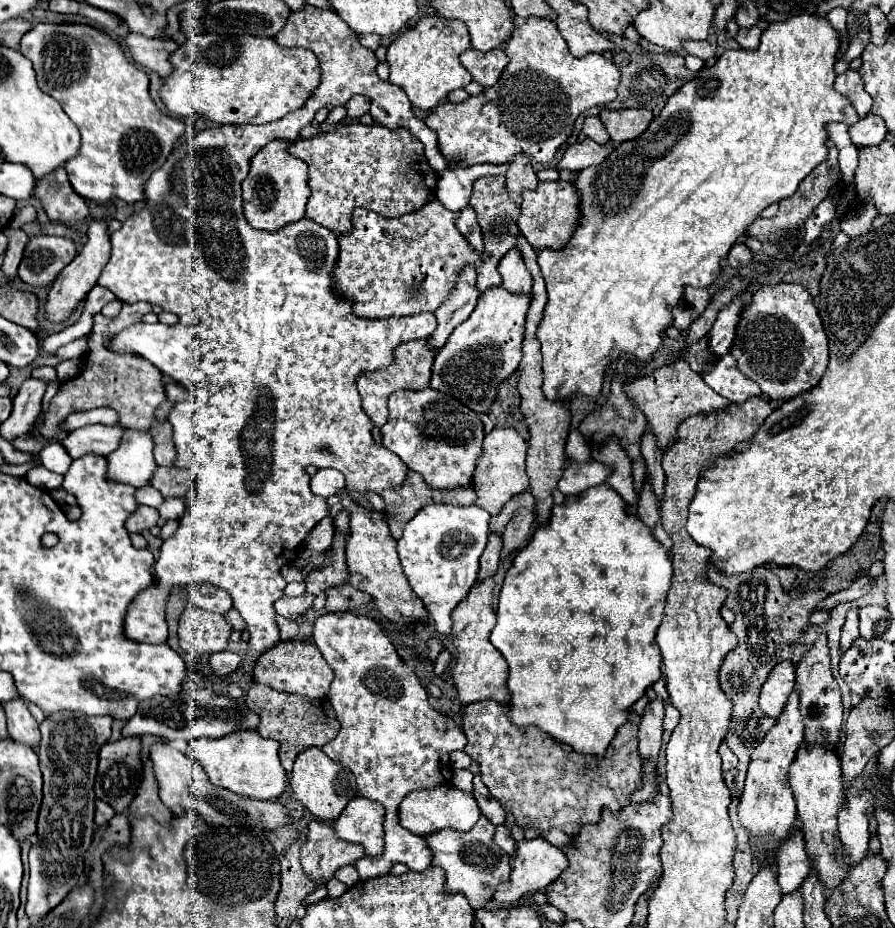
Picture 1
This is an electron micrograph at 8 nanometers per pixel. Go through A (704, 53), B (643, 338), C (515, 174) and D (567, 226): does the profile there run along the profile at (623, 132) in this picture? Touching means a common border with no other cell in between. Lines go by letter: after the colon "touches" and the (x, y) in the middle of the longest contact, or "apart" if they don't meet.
A: apart
B: touches (637, 136)
C: apart
D: apart

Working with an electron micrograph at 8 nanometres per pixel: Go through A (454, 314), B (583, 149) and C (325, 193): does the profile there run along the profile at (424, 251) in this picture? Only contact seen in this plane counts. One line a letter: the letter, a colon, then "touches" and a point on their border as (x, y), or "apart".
A: touches (453, 284)
B: apart
C: touches (380, 214)

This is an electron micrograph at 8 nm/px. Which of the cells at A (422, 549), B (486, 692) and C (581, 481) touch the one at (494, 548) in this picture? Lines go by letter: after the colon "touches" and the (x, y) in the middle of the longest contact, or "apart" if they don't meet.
A: touches (480, 557)
B: touches (483, 581)
C: apart

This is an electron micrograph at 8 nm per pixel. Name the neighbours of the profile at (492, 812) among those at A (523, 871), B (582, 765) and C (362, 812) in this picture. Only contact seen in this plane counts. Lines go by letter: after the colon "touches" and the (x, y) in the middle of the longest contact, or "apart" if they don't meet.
A: apart
B: touches (490, 793)
C: apart

